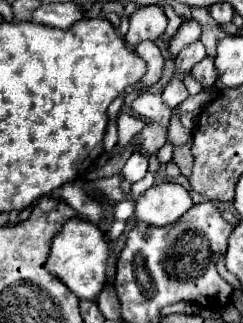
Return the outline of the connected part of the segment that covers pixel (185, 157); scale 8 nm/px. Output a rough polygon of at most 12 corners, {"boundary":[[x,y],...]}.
{"boundary":[[190,142],[174,150],[176,166],[184,176],[190,176],[194,158]]}

